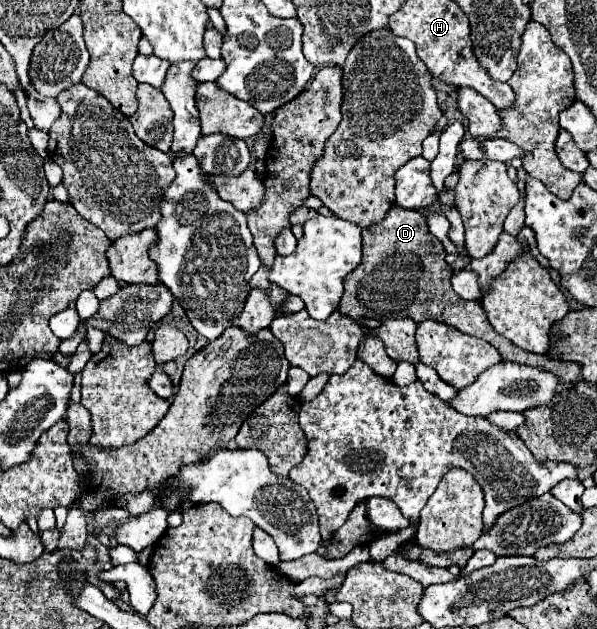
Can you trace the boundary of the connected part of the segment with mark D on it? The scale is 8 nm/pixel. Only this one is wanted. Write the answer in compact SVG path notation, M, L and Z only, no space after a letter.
M392 206L392 210L386 214L386 218L380 224L362 228L362 240L364 240L362 262L346 278L344 296L338 308L350 318L386 320L386 318L408 316L408 318L414 318L414 322L424 322L424 320L446 322L466 334L472 334L490 342L504 360L546 368L554 372L562 382L576 382L580 379L581 366L579 364L556 360L550 354L534 354L534 352L518 350L518 346L502 338L490 326L480 302L462 300L458 298L458 294L454 294L450 286L450 278L454 270L444 260L446 258L444 246L440 244L438 238L434 238L434 234L430 234L426 216L422 216L418 210Z

